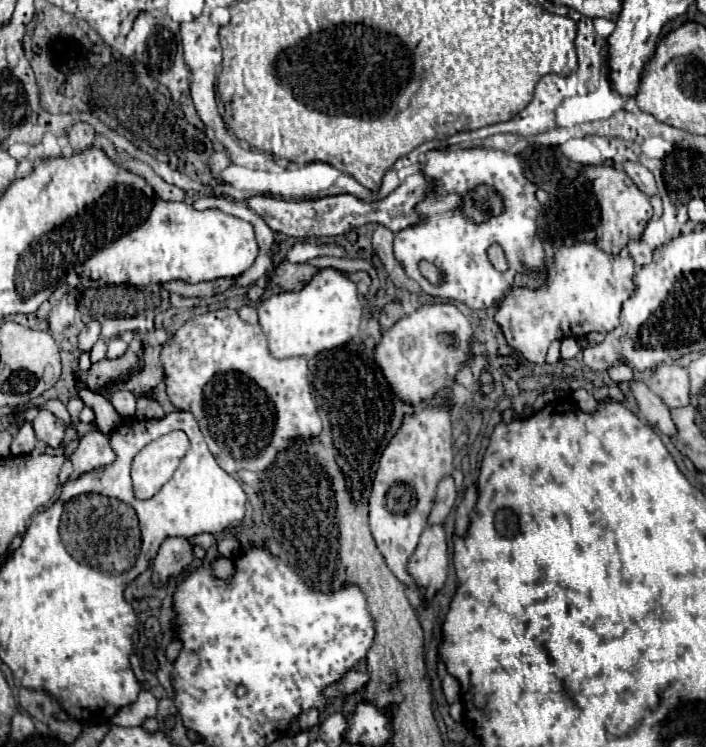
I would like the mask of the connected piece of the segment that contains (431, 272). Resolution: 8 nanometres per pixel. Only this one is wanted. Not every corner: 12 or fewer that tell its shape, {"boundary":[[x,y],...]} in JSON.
{"boundary":[[421,261],[419,269],[432,284],[441,283],[441,272],[434,264]]}

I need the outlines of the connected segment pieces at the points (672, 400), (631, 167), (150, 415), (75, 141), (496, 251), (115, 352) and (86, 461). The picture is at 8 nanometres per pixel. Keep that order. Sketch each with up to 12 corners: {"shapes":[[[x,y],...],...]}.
{"shapes":[[[654,369],[648,387],[672,409],[688,405],[688,371]],[[624,163],[624,171],[646,195],[656,195],[654,175],[640,163]],[[138,399],[136,419],[162,419],[158,401]],[[74,123],[68,139],[74,151],[86,149],[94,141],[90,123]],[[500,245],[488,247],[488,259],[496,269],[506,269]],[[122,337],[108,341],[108,359],[126,353],[128,343]],[[90,431],[70,457],[72,477],[110,465],[110,437]]]}

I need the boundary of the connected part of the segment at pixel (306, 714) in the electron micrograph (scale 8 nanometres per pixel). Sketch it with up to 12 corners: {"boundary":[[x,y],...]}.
{"boundary":[[317,709],[302,712],[300,729],[310,731],[317,724]]}

